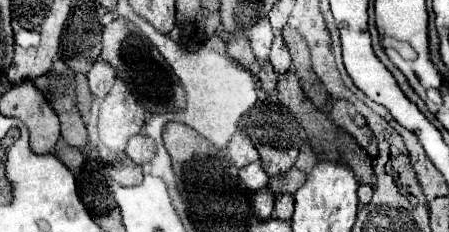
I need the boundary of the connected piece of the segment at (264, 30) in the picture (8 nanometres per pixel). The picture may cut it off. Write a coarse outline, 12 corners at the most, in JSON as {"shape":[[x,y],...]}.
{"shape":[[267,18],[249,30],[257,62],[269,60],[271,26]]}

